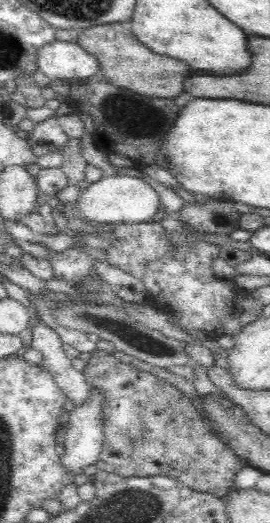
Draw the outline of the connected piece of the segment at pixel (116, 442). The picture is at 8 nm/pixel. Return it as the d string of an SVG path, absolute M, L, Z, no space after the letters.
M101 349L91 352L91 359L87 360L87 367L82 370L82 374L89 385L97 388L97 391L105 396L105 440L99 460L95 463L98 470L123 477L169 476L195 491L223 497L229 489L235 487L235 476L249 467L246 460L239 458L212 431L210 424L200 415L200 411L193 406L189 397L170 385L167 380L151 372L139 370Z

